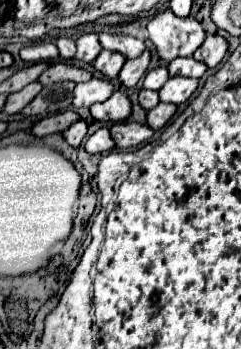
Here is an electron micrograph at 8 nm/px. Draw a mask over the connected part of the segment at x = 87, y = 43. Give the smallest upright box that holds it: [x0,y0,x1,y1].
[76,32,102,62]

